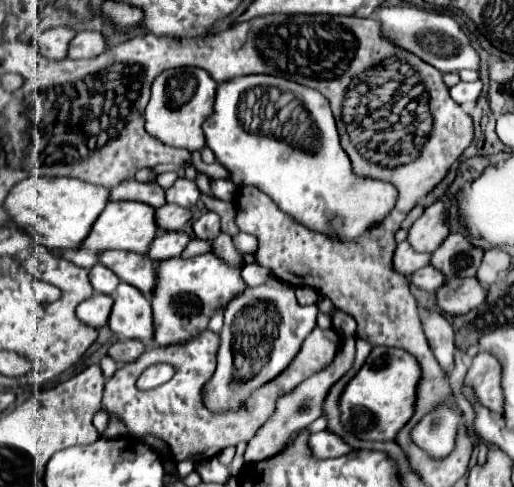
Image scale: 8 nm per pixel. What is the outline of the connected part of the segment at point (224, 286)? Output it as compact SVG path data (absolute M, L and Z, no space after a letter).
M214 252L200 254L194 258L168 258L160 260L156 268L156 286L152 292L152 312L154 312L154 342L158 346L180 344L198 336L206 330L210 318L224 310L230 300L242 294L248 286L240 276L242 266L228 264Z

